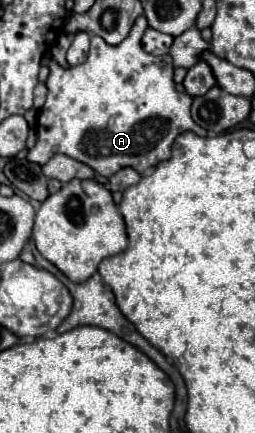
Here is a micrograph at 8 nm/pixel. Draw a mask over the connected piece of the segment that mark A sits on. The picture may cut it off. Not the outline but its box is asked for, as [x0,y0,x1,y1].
[28,16,206,176]

